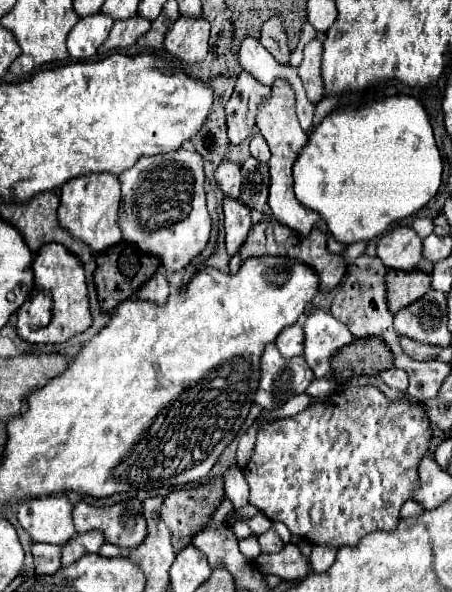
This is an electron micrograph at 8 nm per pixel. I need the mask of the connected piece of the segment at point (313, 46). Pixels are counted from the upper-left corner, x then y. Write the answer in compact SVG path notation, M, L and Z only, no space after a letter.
M315 37L303 49L303 63L299 65L299 77L307 91L307 99L317 103L323 97L323 83L321 83L321 53L323 45Z

